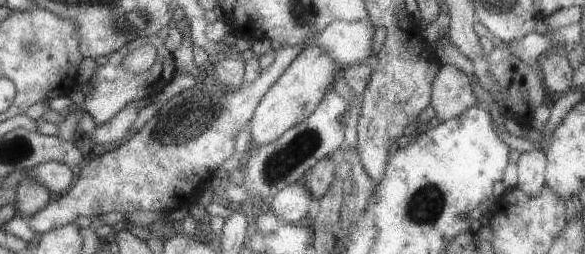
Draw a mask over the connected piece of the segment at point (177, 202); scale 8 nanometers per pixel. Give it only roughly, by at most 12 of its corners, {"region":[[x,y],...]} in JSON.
{"region":[[335,20],[235,92],[201,76],[135,136],[85,158],[27,218],[163,214],[197,202],[259,100],[303,48],[341,68],[375,26]]}

